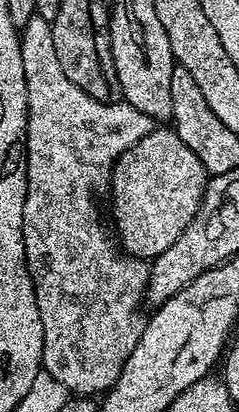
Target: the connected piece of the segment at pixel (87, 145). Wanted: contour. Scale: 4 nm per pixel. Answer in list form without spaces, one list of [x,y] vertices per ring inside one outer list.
[[[35,16],[20,28],[20,60],[24,60],[24,84],[26,85],[26,195],[24,196],[24,224],[22,225],[22,243],[26,253],[26,267],[36,292],[36,308],[40,308],[40,324],[44,328],[44,348],[42,349],[42,370],[52,376],[52,380],[60,380],[64,388],[74,396],[101,396],[109,390],[120,376],[128,356],[132,356],[132,348],[140,340],[148,318],[138,311],[138,305],[143,305],[146,296],[146,286],[150,283],[150,268],[143,259],[133,258],[123,252],[112,233],[111,227],[102,223],[104,210],[98,207],[98,197],[105,195],[110,189],[110,174],[114,171],[114,163],[120,155],[136,140],[144,140],[148,132],[156,129],[154,119],[149,118],[144,112],[136,112],[124,101],[101,102],[92,100],[88,92],[76,88],[68,76],[64,76],[64,68],[60,68],[60,60],[56,60],[56,44],[54,43],[54,27],[43,18]]]

